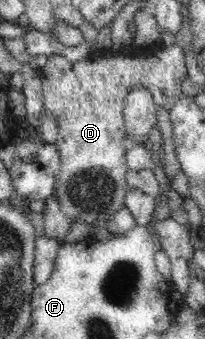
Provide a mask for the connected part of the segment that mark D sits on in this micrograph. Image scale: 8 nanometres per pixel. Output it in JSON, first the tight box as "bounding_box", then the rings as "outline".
{"bounding_box":[41,42,188,229],"outline":[[[162,42],[154,44],[148,48],[143,47],[133,47],[129,50],[129,53],[114,52],[110,49],[95,49],[90,58],[86,60],[80,60],[80,62],[70,62],[66,60],[63,56],[52,55],[47,58],[45,66],[41,68],[42,70],[42,84],[43,84],[43,102],[44,102],[44,111],[46,113],[52,114],[55,118],[55,121],[58,123],[58,134],[57,140],[54,143],[56,149],[58,149],[58,155],[60,155],[60,166],[61,171],[58,175],[58,180],[55,184],[55,199],[60,203],[61,209],[76,222],[85,222],[93,229],[105,226],[108,223],[108,220],[120,210],[120,208],[126,207],[125,198],[127,192],[129,191],[128,183],[126,183],[126,172],[127,170],[127,160],[125,157],[126,151],[129,147],[129,139],[125,129],[125,122],[123,117],[123,111],[125,108],[125,98],[126,95],[130,92],[132,87],[136,85],[144,85],[150,93],[152,93],[152,98],[154,103],[157,105],[157,110],[166,110],[170,111],[172,106],[176,104],[182,97],[186,97],[179,86],[185,81],[188,73],[186,71],[186,65],[184,63],[184,53],[182,48],[176,43],[172,46],[165,46]]]}

